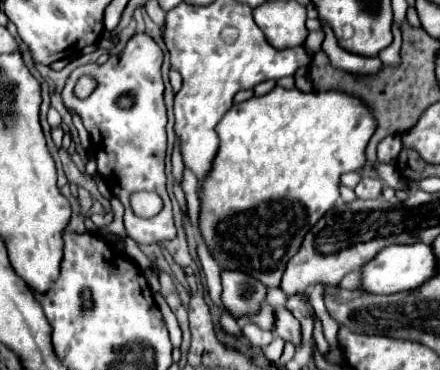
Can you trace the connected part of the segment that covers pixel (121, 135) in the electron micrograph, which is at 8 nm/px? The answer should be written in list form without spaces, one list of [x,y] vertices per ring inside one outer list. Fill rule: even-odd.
[[[136,33],[124,47],[122,53],[112,55],[108,63],[96,65],[88,63],[72,71],[68,77],[62,101],[68,111],[80,115],[82,125],[90,133],[90,143],[96,155],[98,173],[102,181],[110,187],[112,195],[124,205],[124,225],[128,237],[140,245],[160,243],[164,239],[176,237],[176,227],[172,219],[172,203],[166,193],[166,105],[164,105],[164,81],[162,81],[162,49],[146,33]],[[94,75],[98,79],[96,91],[88,99],[78,99],[74,95],[74,85],[78,77]],[[134,191],[154,191],[162,197],[164,207],[152,219],[140,219],[130,209],[130,195]]]

